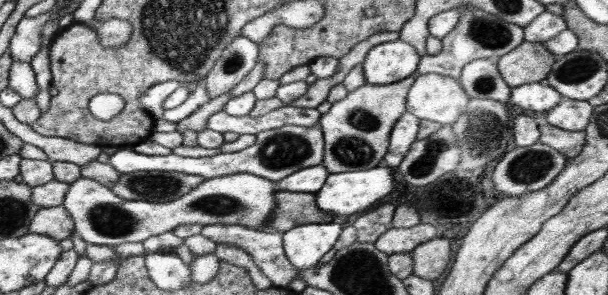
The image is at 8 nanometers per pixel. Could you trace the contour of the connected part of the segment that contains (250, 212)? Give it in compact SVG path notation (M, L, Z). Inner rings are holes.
M233 174L203 179L189 194L173 202L155 204L141 200L124 200L106 185L81 177L69 185L63 208L74 220L74 232L89 244L117 246L126 242L143 242L150 236L172 231L182 224L238 224L258 231L264 230L268 218L277 208L276 186L271 180L253 174Z

